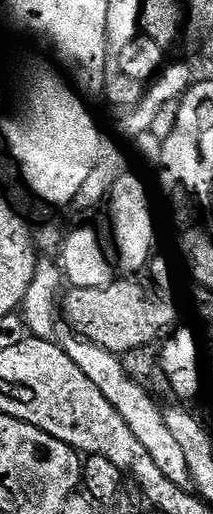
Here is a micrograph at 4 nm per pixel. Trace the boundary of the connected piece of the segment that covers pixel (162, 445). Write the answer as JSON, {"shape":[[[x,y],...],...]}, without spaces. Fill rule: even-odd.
{"shape":[[[74,339],[64,350],[72,363],[76,363],[76,367],[80,367],[80,371],[100,390],[104,399],[117,407],[124,423],[128,423],[132,435],[136,435],[136,439],[140,439],[140,444],[144,446],[144,451],[152,455],[152,463],[156,463],[156,467],[160,467],[160,471],[164,471],[164,475],[168,475],[172,483],[176,483],[181,489],[190,489],[192,482],[184,459],[184,450],[180,448],[180,443],[176,443],[176,435],[168,431],[163,410],[158,410],[153,399],[134,382],[135,378],[126,373],[123,362],[115,354],[81,339]]]}

